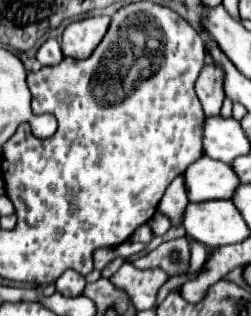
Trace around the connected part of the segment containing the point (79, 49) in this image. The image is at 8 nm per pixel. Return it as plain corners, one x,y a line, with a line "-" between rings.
95,16
95,18
85,18
81,22
71,22
65,28
61,40
63,56
71,56
77,60
91,56
97,44
107,34
109,24
111,24
109,16

